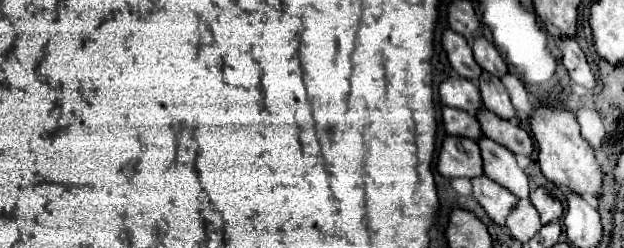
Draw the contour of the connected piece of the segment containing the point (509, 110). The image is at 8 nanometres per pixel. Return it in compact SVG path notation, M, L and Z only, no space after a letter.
M482 73L482 77L478 79L478 87L480 87L480 93L482 93L482 101L484 101L484 107L488 111L492 111L494 115L502 117L502 119L516 119L516 111L510 103L510 95L504 87L504 83L490 75L490 73Z

